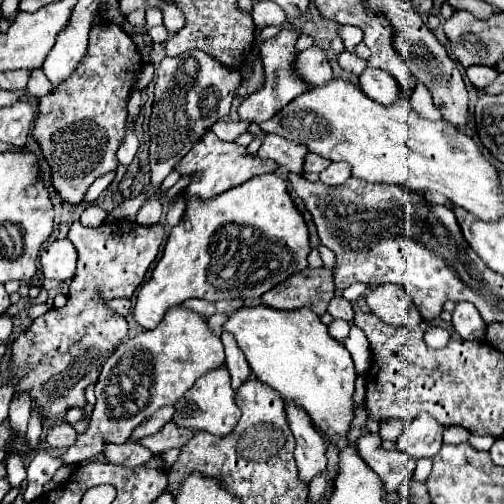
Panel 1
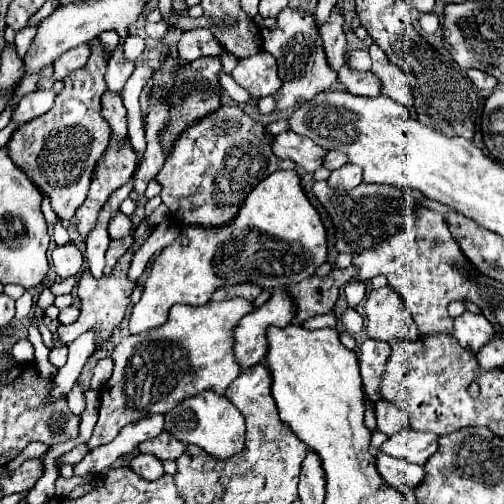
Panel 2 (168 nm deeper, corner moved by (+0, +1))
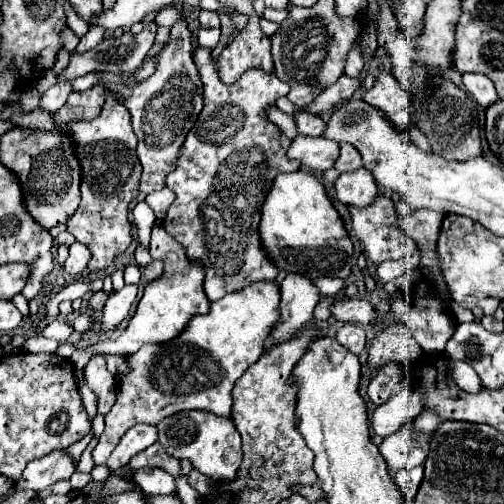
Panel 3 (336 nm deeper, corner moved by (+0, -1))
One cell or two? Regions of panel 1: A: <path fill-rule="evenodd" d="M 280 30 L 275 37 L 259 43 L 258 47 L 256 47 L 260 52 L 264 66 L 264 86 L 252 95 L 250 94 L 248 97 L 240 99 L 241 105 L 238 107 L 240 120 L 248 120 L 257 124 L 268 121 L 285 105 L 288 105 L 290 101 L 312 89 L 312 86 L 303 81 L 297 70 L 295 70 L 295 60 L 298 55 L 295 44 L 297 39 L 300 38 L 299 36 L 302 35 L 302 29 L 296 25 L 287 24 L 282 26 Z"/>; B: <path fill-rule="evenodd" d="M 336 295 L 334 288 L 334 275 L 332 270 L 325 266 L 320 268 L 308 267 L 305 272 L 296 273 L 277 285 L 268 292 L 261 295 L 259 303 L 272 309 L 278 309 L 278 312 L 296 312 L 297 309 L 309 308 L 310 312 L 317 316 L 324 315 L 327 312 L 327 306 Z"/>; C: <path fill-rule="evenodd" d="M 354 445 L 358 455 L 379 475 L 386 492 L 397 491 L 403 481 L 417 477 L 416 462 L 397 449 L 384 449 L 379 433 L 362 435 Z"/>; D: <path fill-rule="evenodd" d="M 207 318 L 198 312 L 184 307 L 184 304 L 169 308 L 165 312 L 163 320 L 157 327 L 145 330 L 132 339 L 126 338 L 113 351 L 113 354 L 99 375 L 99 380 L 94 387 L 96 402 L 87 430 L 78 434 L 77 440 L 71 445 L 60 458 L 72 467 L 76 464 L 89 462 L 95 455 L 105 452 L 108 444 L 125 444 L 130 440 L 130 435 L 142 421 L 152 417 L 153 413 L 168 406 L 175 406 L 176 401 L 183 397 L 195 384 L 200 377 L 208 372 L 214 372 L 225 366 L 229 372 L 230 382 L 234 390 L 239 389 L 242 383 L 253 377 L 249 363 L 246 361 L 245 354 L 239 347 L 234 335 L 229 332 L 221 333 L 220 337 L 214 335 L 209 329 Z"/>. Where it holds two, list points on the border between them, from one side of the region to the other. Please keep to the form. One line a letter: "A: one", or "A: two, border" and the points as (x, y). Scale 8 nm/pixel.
A: one
B: one
C: one
D: two, border (220, 337), (223, 345), (224, 365)

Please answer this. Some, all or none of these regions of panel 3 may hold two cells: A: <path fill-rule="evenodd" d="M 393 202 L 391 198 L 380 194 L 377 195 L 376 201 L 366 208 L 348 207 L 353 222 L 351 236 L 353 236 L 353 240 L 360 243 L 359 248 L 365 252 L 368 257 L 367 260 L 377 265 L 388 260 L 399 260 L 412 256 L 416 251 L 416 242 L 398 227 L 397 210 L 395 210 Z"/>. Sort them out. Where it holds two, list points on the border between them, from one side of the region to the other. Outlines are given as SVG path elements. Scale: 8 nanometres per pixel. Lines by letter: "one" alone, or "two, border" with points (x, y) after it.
A: one

